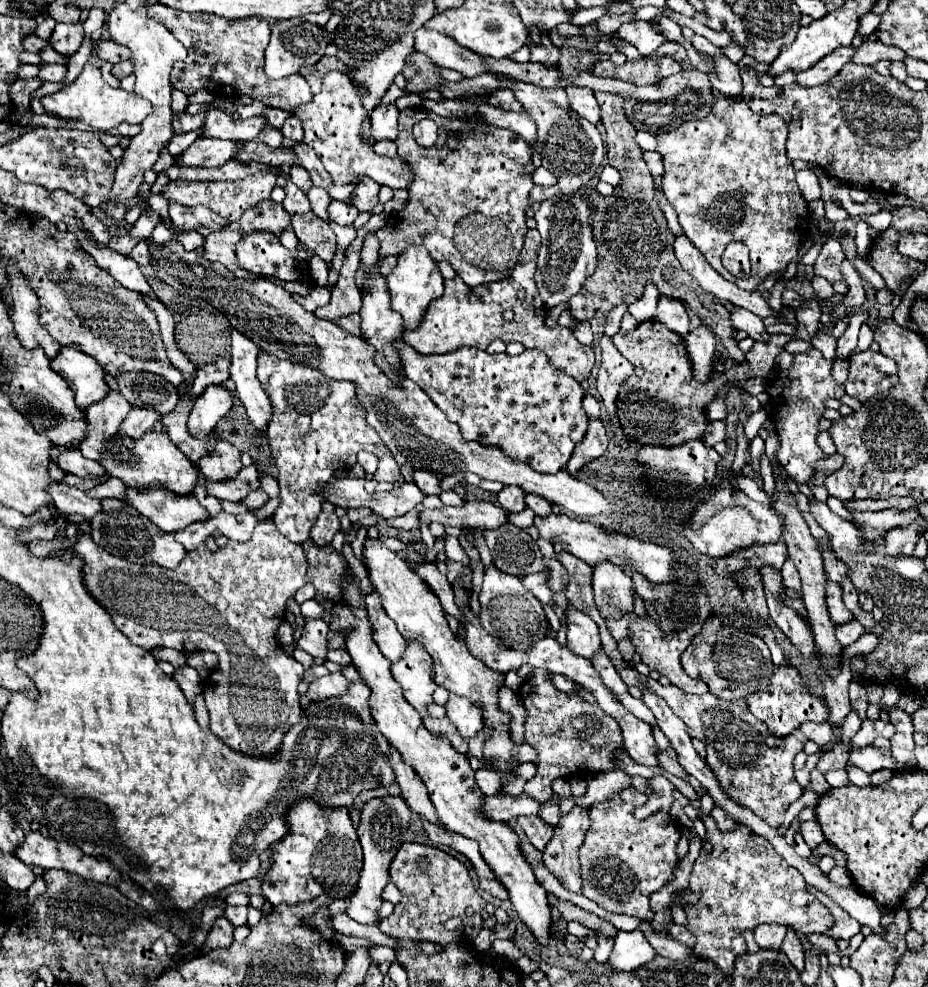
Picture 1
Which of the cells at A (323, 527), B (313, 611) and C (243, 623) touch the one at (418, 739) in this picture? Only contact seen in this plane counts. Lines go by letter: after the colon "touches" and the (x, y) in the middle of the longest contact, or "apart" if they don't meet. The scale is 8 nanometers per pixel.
A: touches (317, 545)
B: touches (321, 606)
C: touches (306, 561)

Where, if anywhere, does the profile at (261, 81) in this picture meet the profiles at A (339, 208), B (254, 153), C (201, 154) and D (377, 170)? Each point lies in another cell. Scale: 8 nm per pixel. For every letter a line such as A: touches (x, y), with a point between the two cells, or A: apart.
A: apart
B: apart
C: apart
D: touches (303, 103)

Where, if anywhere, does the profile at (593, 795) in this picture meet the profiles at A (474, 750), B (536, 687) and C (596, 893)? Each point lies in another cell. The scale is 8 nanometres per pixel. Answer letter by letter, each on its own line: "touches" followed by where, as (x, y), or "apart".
A: apart
B: touches (600, 771)
C: touches (611, 796)

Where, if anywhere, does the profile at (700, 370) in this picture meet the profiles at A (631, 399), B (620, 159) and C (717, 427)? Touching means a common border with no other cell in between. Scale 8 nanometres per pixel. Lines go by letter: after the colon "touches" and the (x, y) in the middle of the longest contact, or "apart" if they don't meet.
A: touches (690, 366)
B: touches (708, 327)
C: apart

